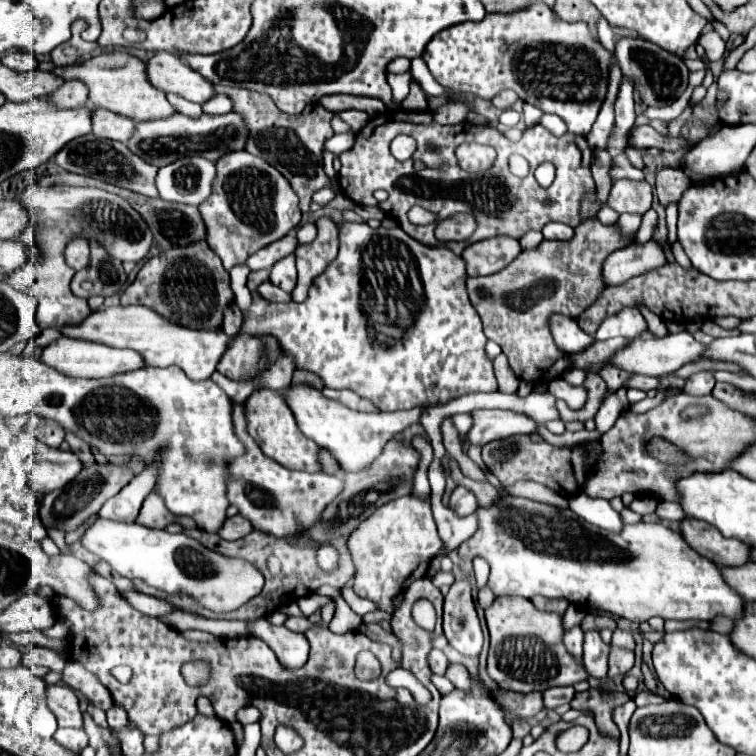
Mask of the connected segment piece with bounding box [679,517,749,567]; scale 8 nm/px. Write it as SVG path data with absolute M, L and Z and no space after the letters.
M683 519L679 523L679 535L699 555L711 559L721 567L739 567L749 561L749 547L739 539L723 537L715 527L699 519Z

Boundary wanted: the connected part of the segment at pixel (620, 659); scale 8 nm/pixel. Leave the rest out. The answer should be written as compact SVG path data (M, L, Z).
M613 647L609 653L609 677L627 675L635 663L635 655L629 649Z

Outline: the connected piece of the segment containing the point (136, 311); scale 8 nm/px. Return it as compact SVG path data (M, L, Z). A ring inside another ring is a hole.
M119 305L119 307L95 311L87 319L83 319L79 325L61 327L61 335L71 337L71 339L103 343L103 345L119 347L119 349L135 349L137 353L141 353L141 359L145 365L151 365L151 367L177 365L187 373L187 377L191 381L205 381L211 377L211 373L215 371L215 367L221 359L221 353L225 353L227 341L229 341L229 337L225 333L195 331L189 327L169 323L155 311L145 309L141 305L133 305L133 307Z

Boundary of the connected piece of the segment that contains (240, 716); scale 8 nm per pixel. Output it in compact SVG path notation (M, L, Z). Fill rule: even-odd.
M243 707L243 709L237 711L237 721L243 723L243 725L247 725L247 723L255 723L255 721L259 721L259 717L261 717L261 715L257 713L255 707Z

